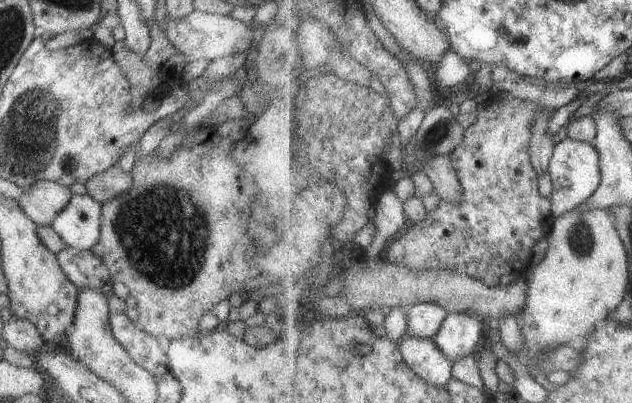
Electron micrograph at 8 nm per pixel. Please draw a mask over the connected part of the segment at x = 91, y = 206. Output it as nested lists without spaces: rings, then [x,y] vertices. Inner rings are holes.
[[[89,193],[75,194],[50,226],[69,248],[91,250],[100,237],[101,212],[102,204]]]

